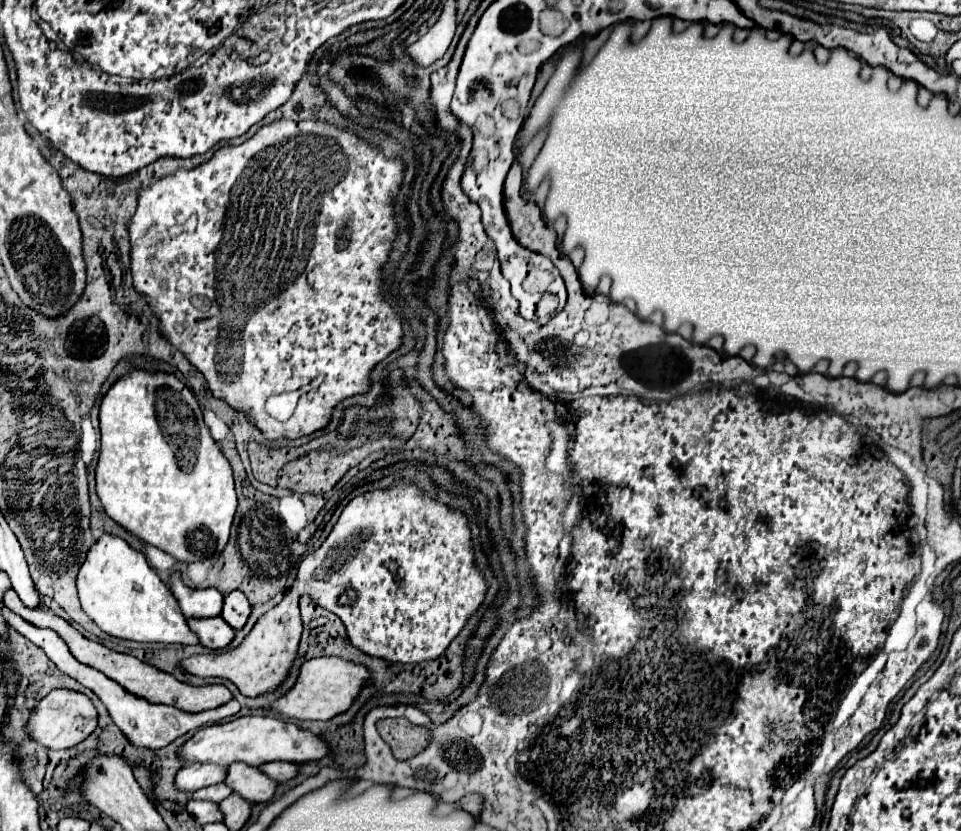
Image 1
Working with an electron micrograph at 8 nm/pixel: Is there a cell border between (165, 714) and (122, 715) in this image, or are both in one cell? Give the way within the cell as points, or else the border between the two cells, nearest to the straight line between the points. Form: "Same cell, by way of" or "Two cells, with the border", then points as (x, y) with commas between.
Same cell, by way of (145, 711)

